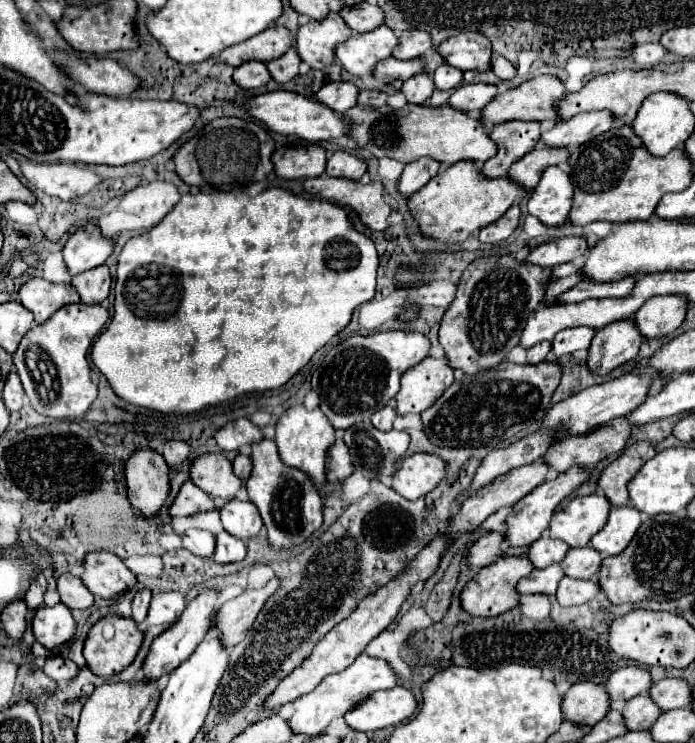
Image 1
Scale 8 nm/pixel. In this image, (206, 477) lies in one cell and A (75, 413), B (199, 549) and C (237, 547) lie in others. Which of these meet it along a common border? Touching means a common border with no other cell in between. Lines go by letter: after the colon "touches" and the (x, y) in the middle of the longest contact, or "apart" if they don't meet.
A: apart
B: apart
C: apart

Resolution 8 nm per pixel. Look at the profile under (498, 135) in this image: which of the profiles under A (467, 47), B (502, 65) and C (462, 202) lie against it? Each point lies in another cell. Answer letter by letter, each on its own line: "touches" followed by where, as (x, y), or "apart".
A: apart
B: apart
C: touches (489, 178)

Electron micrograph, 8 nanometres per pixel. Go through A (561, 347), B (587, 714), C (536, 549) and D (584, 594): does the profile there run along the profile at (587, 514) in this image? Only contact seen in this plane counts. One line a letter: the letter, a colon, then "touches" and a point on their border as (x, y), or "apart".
A: apart
B: apart
C: touches (559, 539)
D: apart

